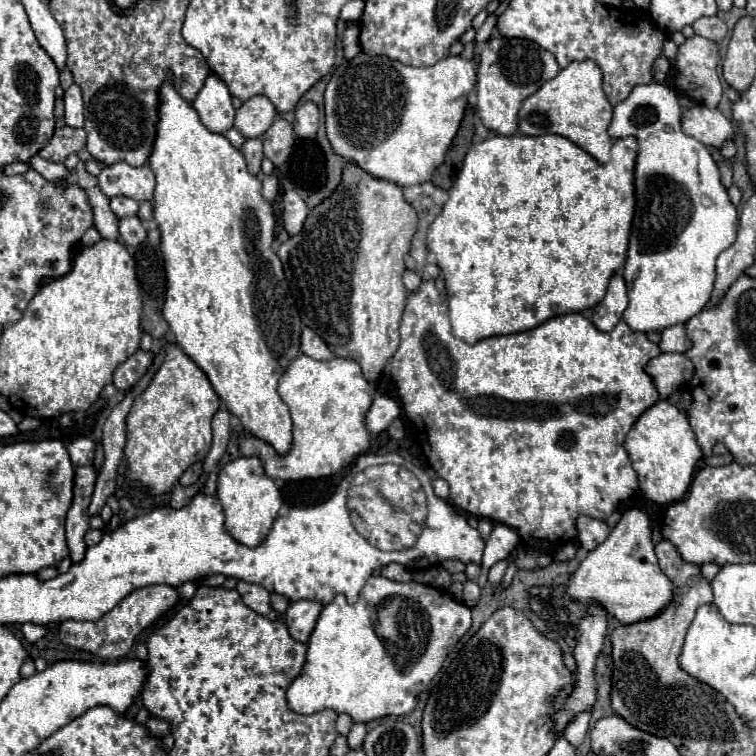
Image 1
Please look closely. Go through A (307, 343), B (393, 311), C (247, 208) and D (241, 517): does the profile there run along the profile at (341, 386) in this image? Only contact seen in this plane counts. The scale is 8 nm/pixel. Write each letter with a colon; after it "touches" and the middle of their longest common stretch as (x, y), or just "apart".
A: touches (317, 358)
B: touches (359, 365)
C: touches (290, 416)
D: touches (262, 462)

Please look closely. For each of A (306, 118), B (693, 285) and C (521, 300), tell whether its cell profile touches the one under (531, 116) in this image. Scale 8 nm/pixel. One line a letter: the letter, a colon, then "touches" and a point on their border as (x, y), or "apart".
A: apart
B: touches (609, 124)
C: touches (574, 144)

